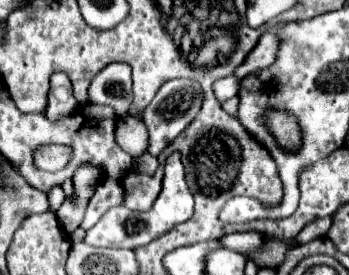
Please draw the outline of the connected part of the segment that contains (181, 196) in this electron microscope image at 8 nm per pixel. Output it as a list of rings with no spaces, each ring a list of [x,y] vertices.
[[[174,152],[166,160],[164,186],[162,186],[162,192],[160,192],[154,208],[148,210],[148,212],[132,212],[132,210],[124,210],[122,206],[108,210],[100,218],[100,222],[86,232],[86,244],[106,246],[106,248],[138,248],[138,246],[144,246],[144,244],[152,242],[154,238],[162,236],[164,232],[168,232],[168,228],[173,228],[177,221],[189,220],[193,213],[193,194],[188,190],[188,184],[186,184],[186,178],[184,178],[184,168],[182,168],[182,162],[180,162],[180,154]]]

